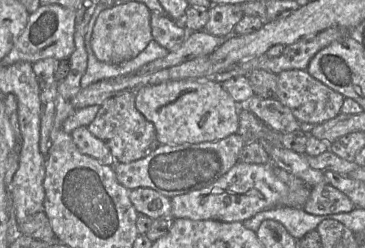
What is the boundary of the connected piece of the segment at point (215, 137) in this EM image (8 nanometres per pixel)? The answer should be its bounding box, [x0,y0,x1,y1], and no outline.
[135,80,239,144]

